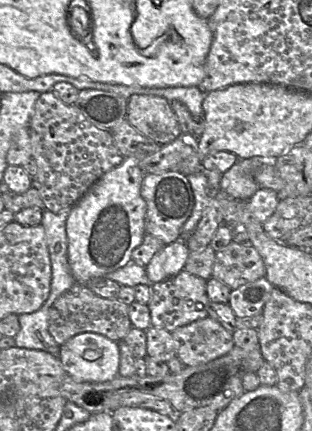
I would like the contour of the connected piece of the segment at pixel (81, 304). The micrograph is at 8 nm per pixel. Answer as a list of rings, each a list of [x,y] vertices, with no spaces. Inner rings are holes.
[[[84,284],[72,285],[55,300],[49,310],[48,330],[59,346],[85,332],[100,334],[118,343],[125,338],[131,327],[128,305],[119,299],[102,298]]]

